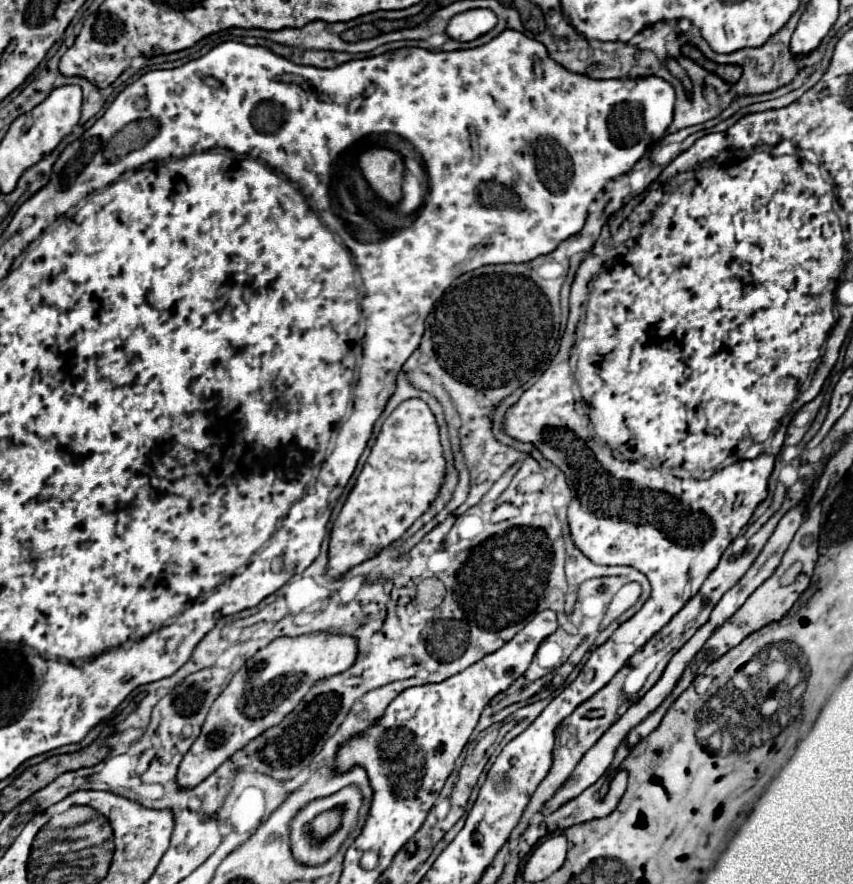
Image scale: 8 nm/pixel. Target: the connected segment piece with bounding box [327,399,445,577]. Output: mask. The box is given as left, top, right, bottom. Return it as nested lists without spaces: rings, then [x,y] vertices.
[[[421,399],[403,401],[385,419],[367,463],[333,523],[327,573],[341,577],[353,565],[375,557],[383,547],[399,539],[413,521],[427,511],[439,491],[443,475],[445,459],[433,413]]]

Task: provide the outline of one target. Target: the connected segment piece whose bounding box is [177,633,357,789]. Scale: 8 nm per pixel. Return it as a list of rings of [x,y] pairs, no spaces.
[[[301,635],[301,637],[279,637],[271,641],[265,649],[259,649],[247,663],[241,667],[225,691],[213,703],[201,735],[193,747],[183,757],[177,771],[179,789],[195,789],[205,781],[225,759],[235,751],[243,749],[251,739],[261,735],[265,729],[283,721],[291,709],[305,697],[307,689],[323,677],[343,673],[355,663],[357,645],[353,637],[347,635]]]

